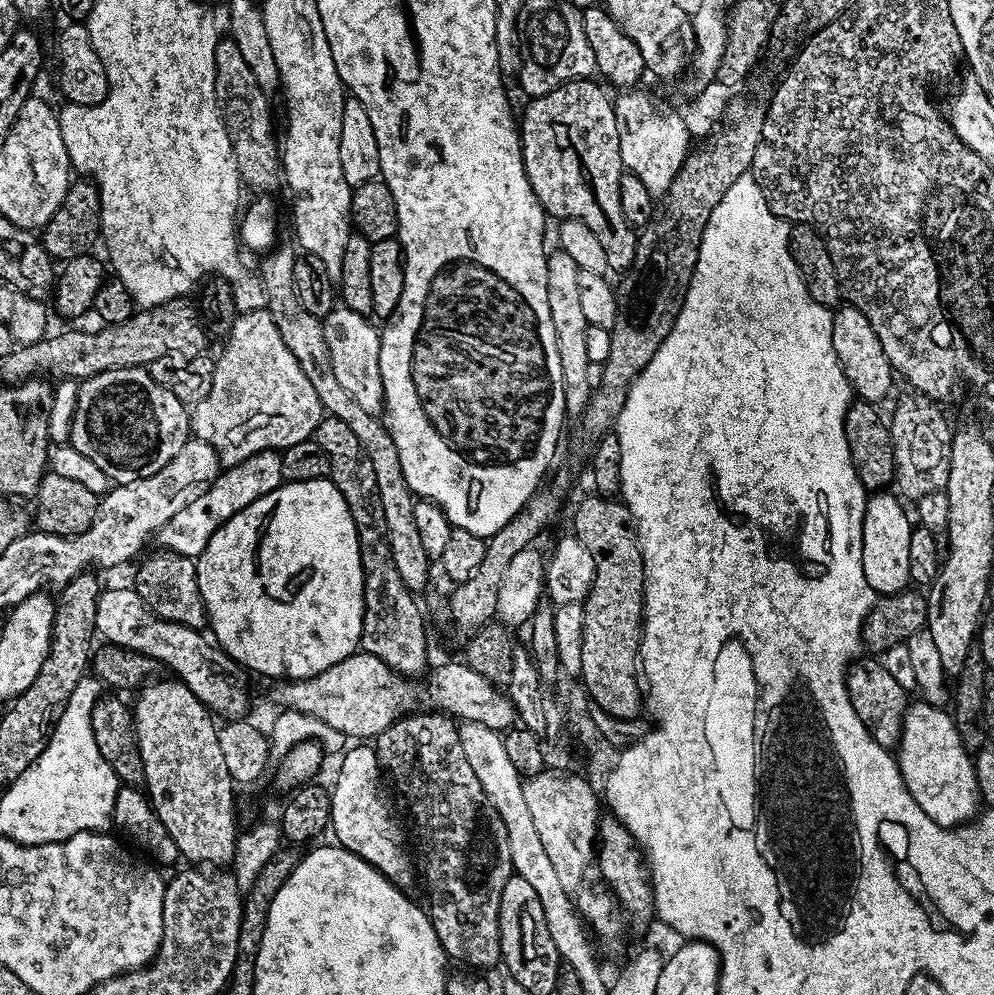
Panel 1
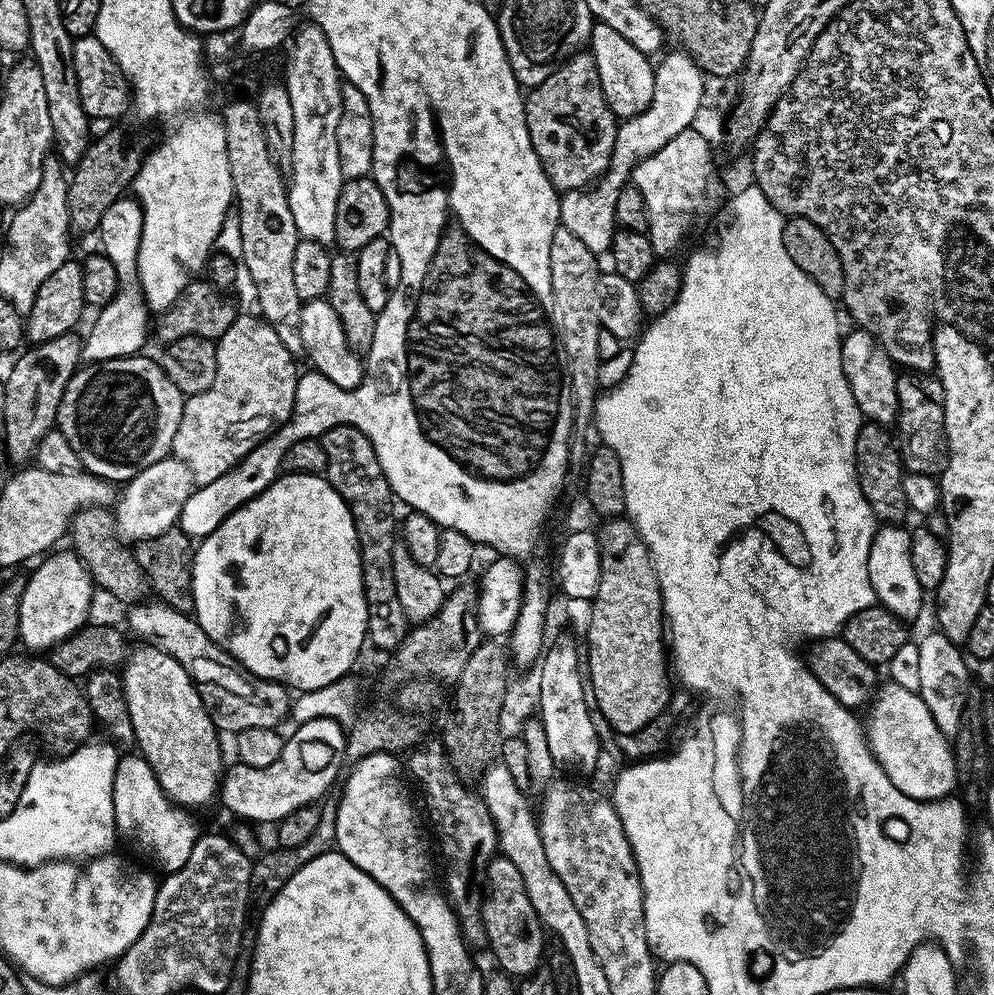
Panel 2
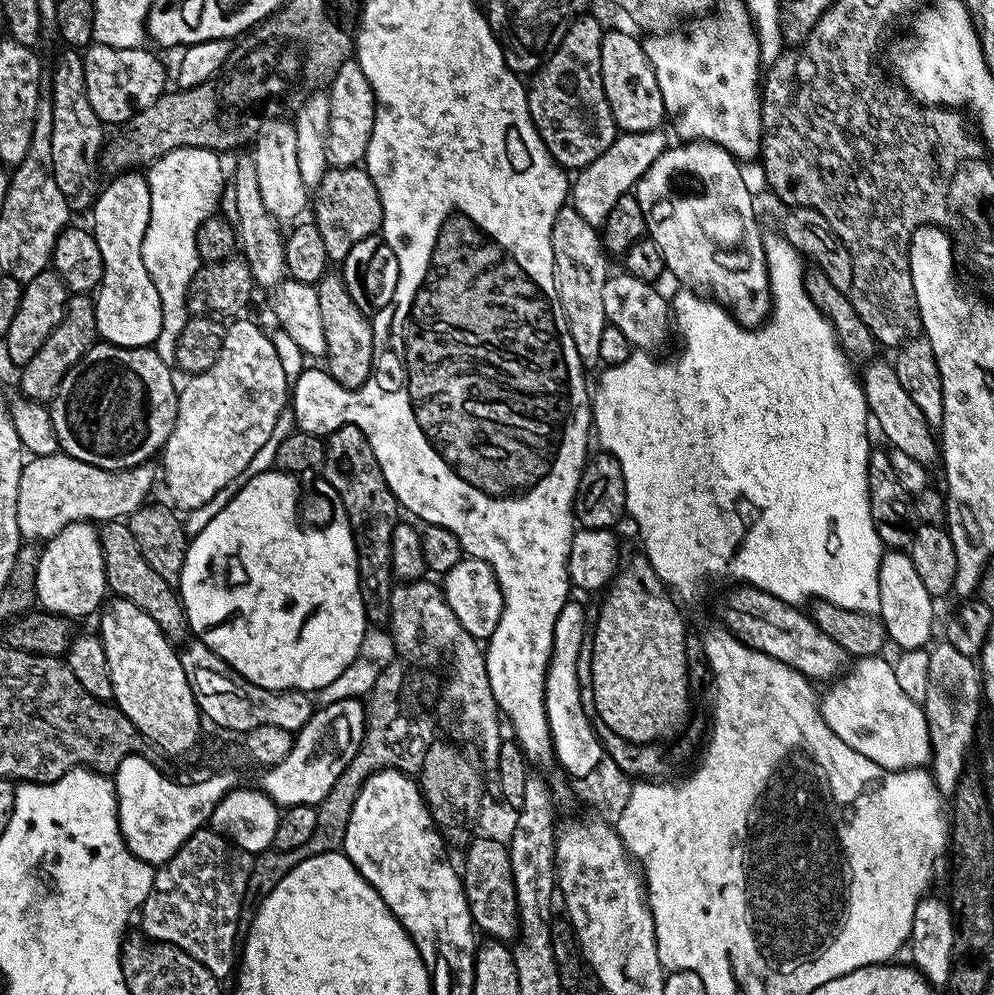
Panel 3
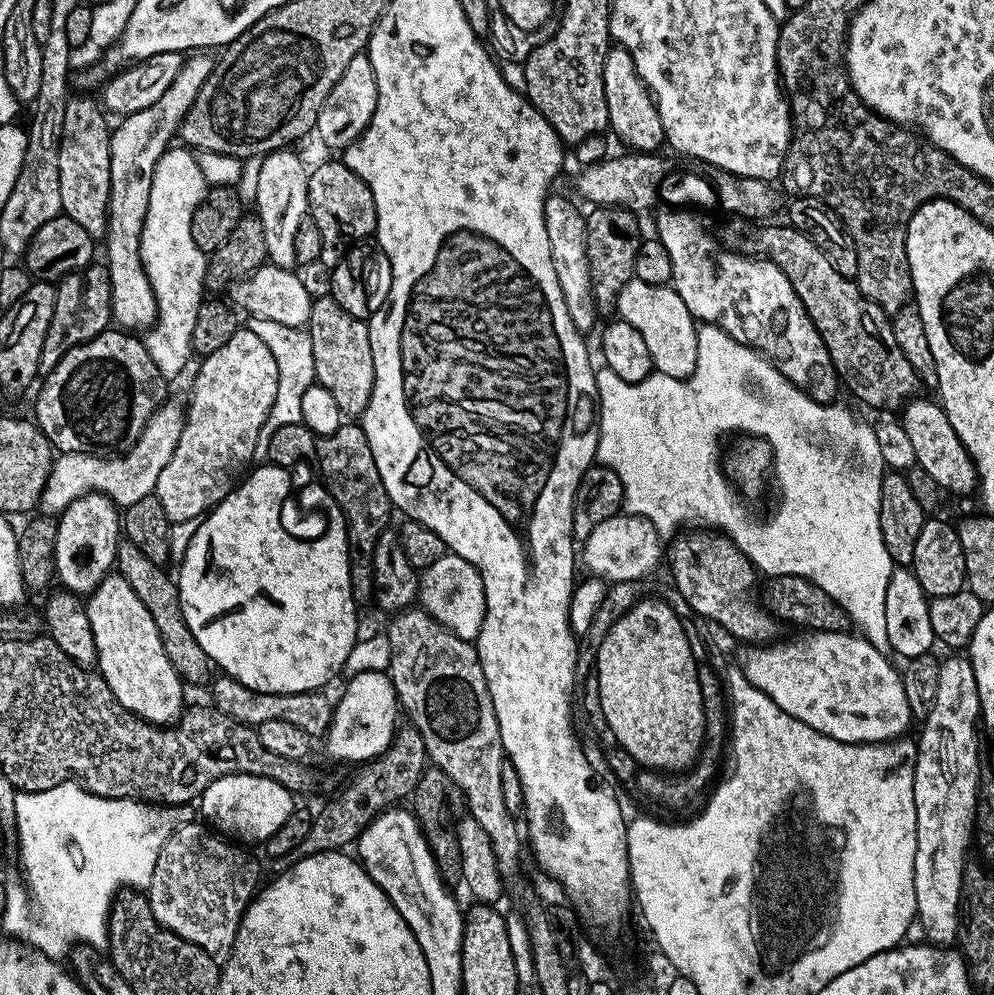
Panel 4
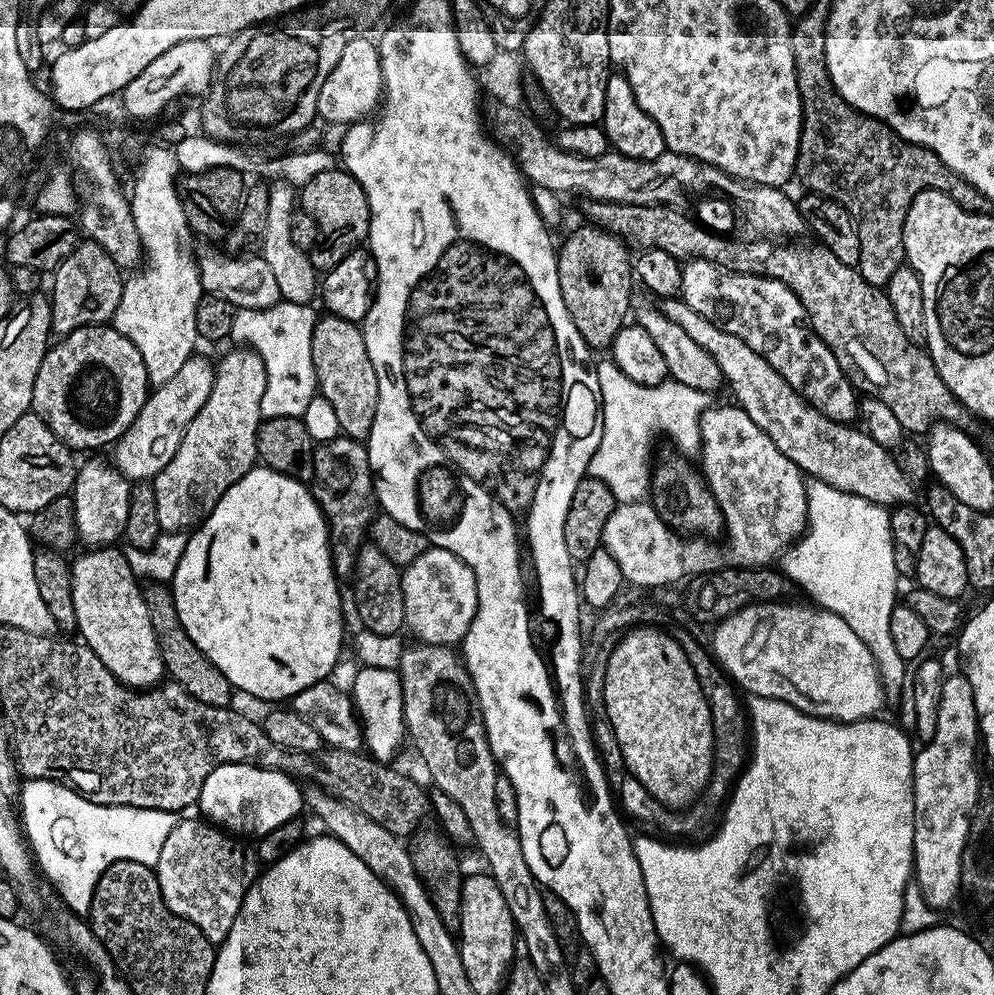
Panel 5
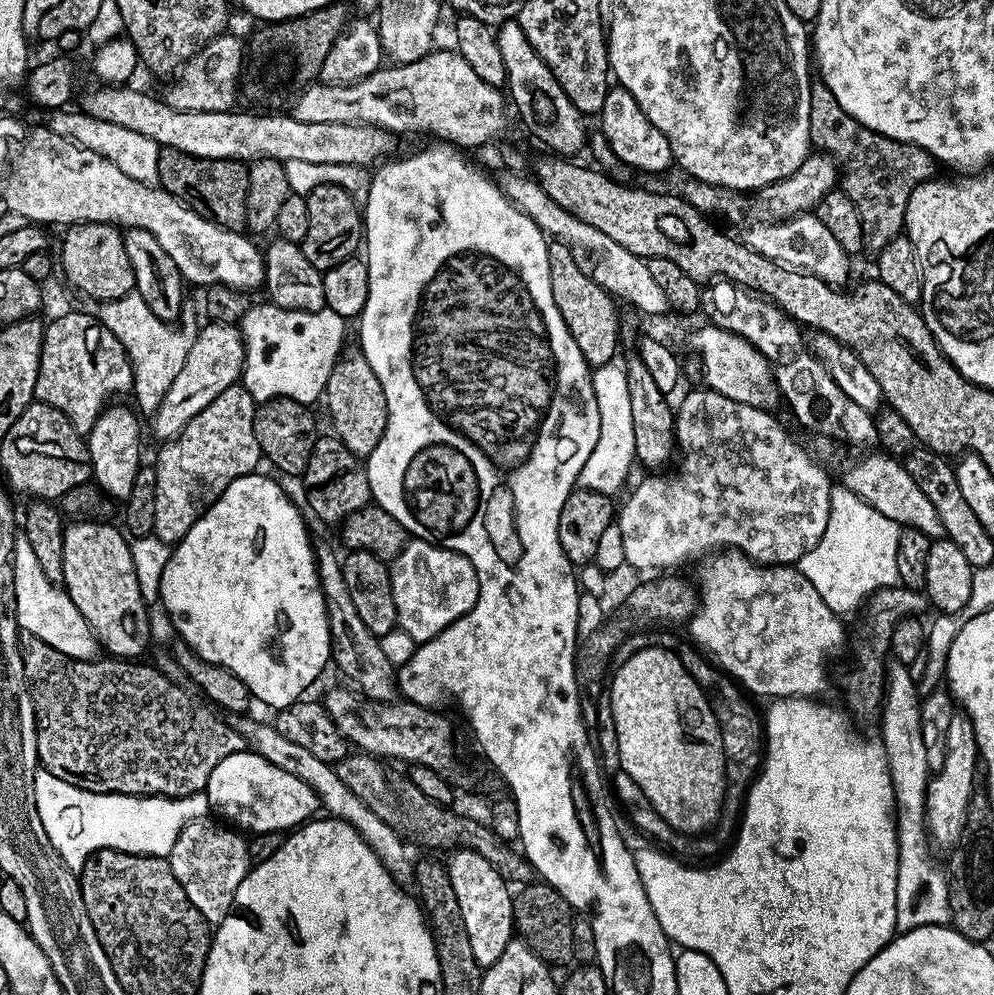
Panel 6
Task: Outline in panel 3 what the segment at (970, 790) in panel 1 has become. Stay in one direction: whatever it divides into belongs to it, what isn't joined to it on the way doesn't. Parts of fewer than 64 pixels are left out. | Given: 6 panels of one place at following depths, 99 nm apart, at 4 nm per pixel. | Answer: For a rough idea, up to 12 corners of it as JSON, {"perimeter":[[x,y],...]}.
{"perimeter":[[883,655],[862,656],[818,700],[870,762],[932,759],[923,707]]}

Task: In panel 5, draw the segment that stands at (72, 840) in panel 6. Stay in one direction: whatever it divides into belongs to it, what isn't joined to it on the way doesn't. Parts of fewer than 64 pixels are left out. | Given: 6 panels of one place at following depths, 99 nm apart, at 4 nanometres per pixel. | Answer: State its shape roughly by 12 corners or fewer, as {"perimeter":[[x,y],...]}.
{"perimeter":[[28,780],[22,827],[63,903],[87,913],[114,862],[154,866],[178,812],[95,804]]}

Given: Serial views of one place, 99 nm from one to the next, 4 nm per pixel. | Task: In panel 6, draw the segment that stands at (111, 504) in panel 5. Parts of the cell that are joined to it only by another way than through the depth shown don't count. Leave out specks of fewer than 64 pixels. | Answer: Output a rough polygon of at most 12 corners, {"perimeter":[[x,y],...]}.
{"perimeter":[[131,407],[105,408],[86,433],[92,480],[122,502],[142,466]]}

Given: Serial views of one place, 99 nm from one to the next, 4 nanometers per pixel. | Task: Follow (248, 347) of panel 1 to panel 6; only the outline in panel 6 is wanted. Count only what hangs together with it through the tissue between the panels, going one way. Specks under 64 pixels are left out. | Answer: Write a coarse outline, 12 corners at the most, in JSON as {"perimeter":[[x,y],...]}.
{"perimeter":[[231,384],[154,461],[154,535],[175,546],[262,464]]}

